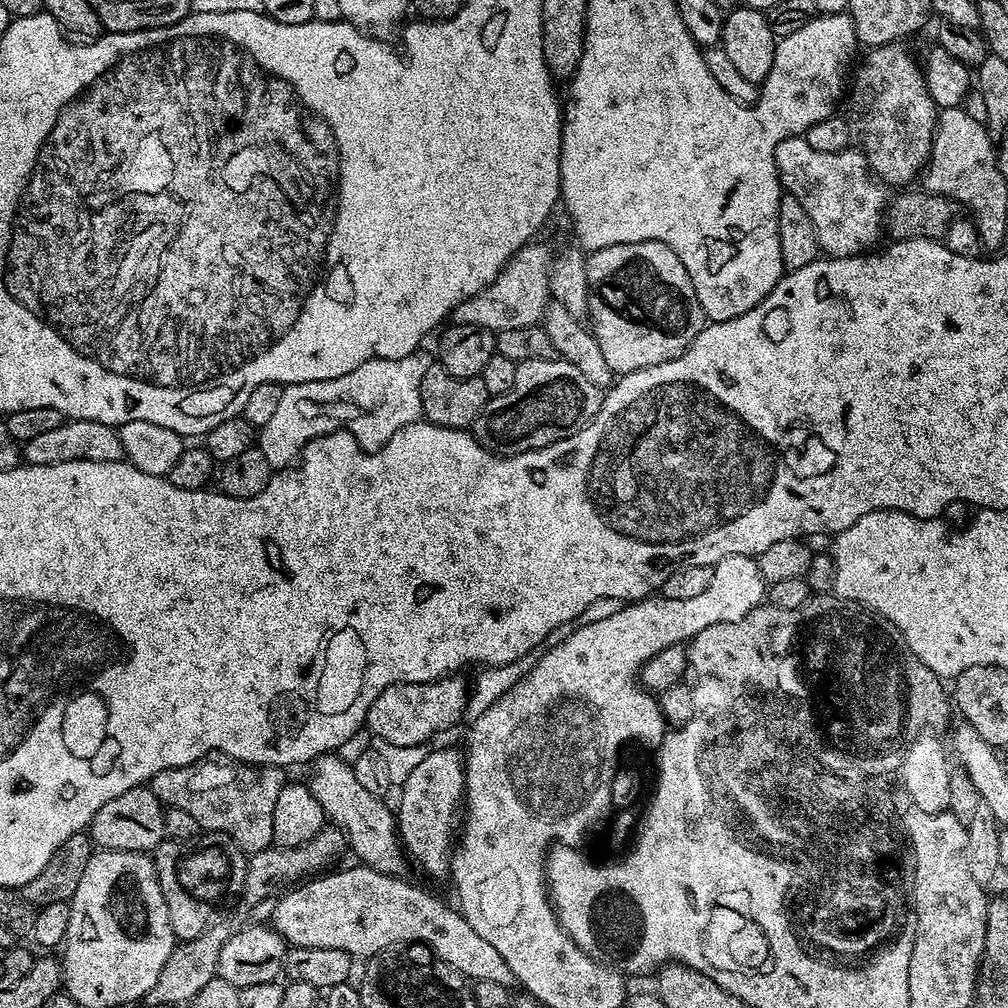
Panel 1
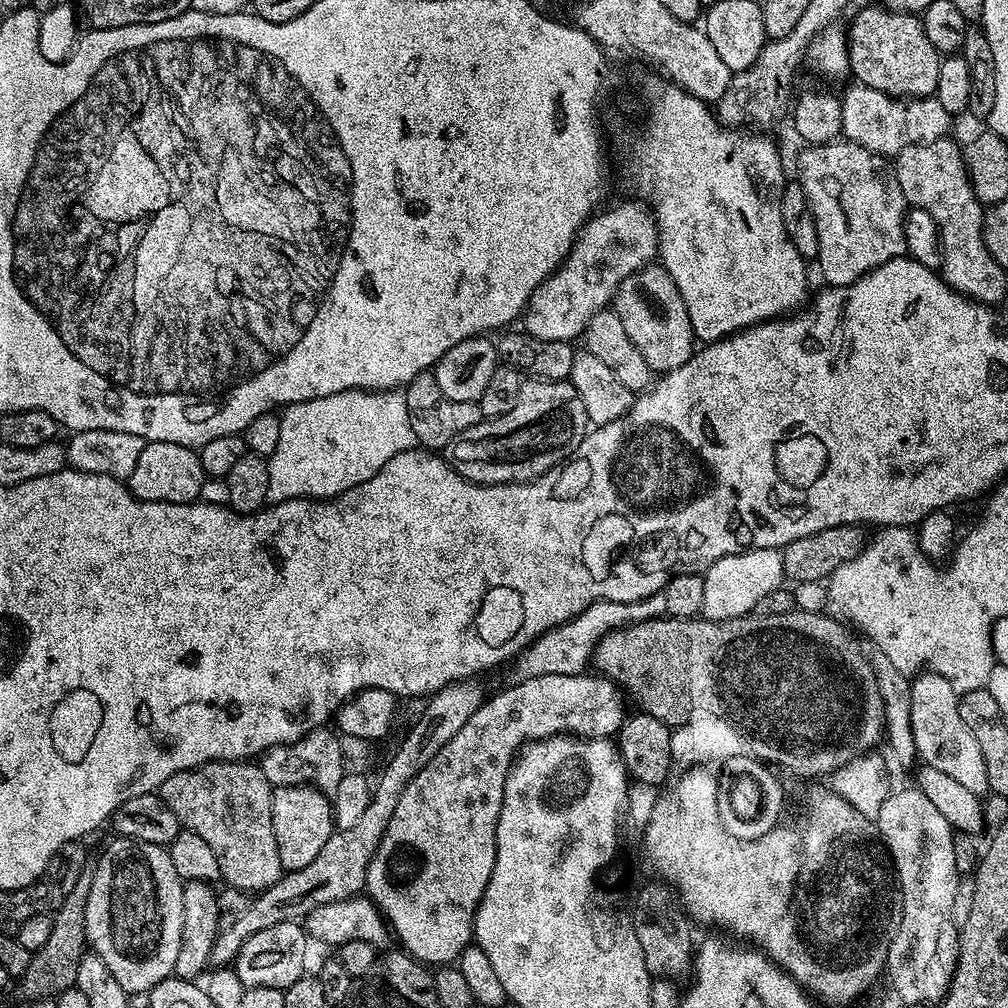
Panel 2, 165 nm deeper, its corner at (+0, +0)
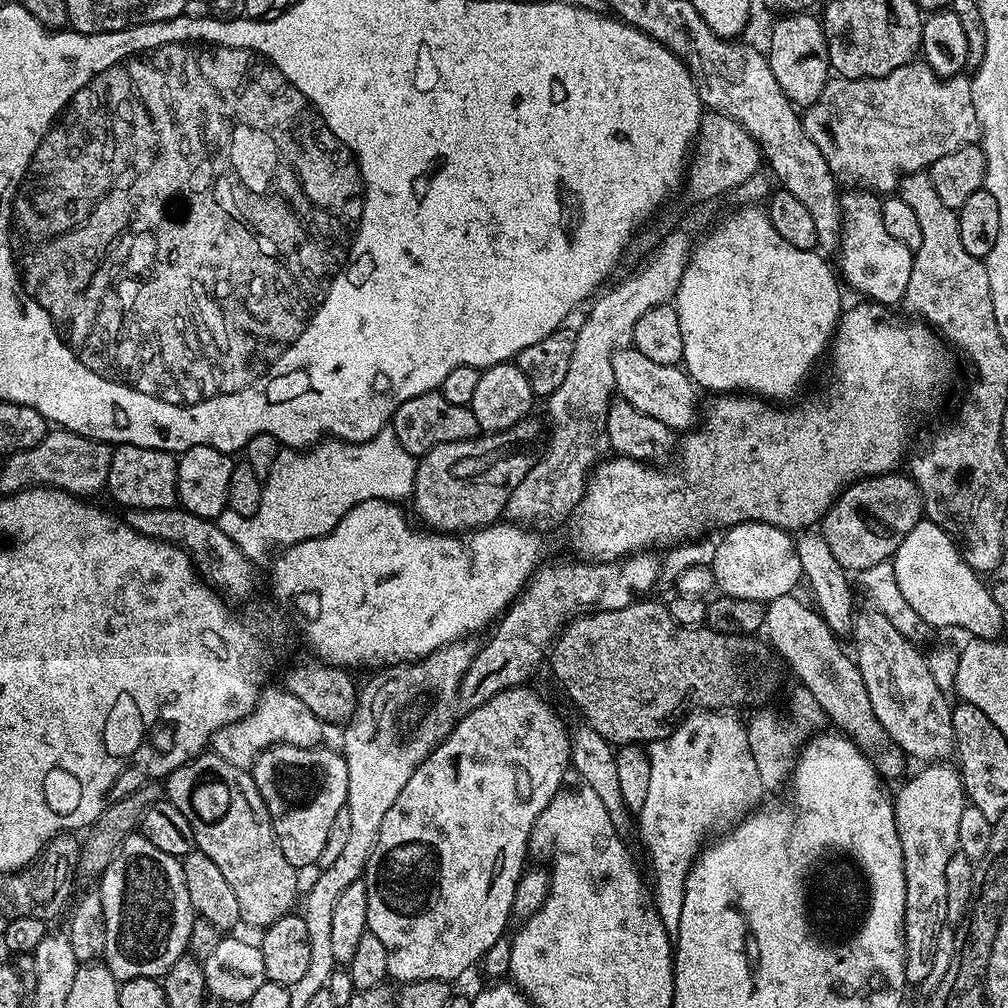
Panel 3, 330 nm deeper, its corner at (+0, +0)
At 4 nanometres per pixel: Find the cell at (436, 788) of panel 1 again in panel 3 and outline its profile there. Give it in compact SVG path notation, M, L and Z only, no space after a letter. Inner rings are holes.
M528 686L507 688L502 690L502 694L494 694L494 698L490 698L482 706L465 711L464 717L453 726L452 733L445 740L443 737L420 761L414 774L410 774L410 782L402 786L402 794L398 794L394 806L390 806L390 811L386 813L386 819L378 830L378 842L374 842L374 854L370 854L370 862L362 879L366 886L368 903L368 931L382 942L382 946L386 946L388 975L393 981L396 979L396 982L409 980L456 982L467 968L475 969L490 950L490 946L509 931L508 920L513 919L512 907L516 887L529 863L527 860L528 856L530 857L532 831L536 821L540 819L542 810L546 810L548 803L561 791L565 783L564 775L569 775L572 763L569 725L564 725L563 718L538 693L531 692L530 689L531 687Z

